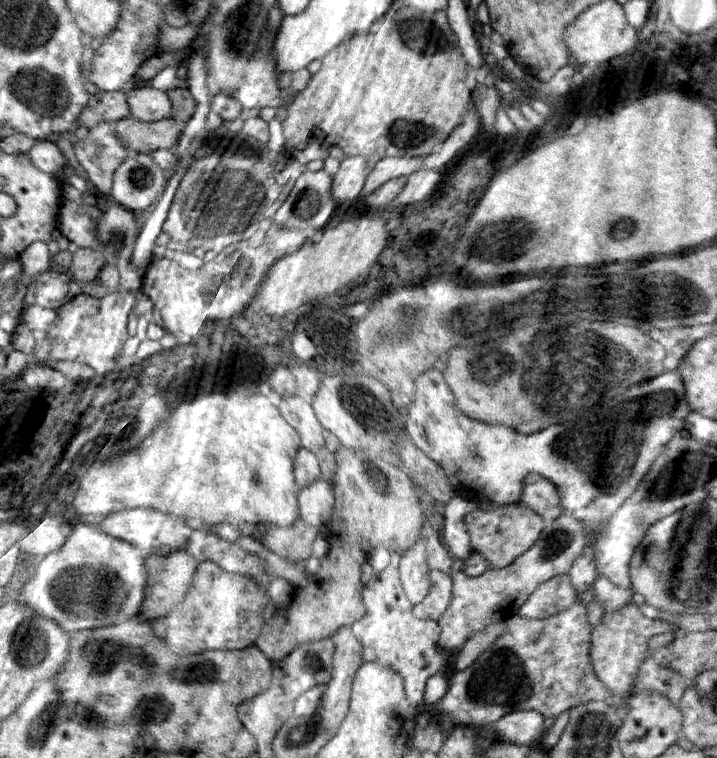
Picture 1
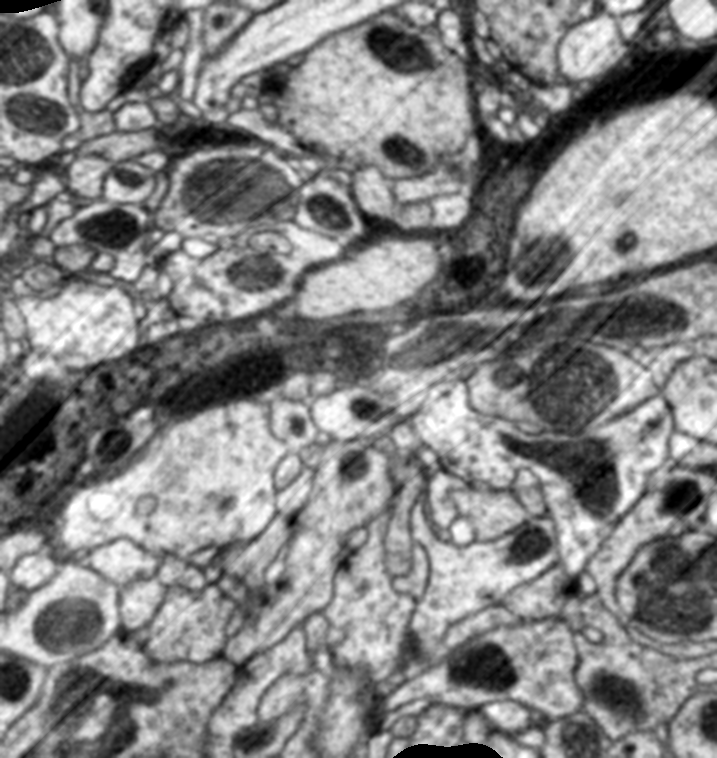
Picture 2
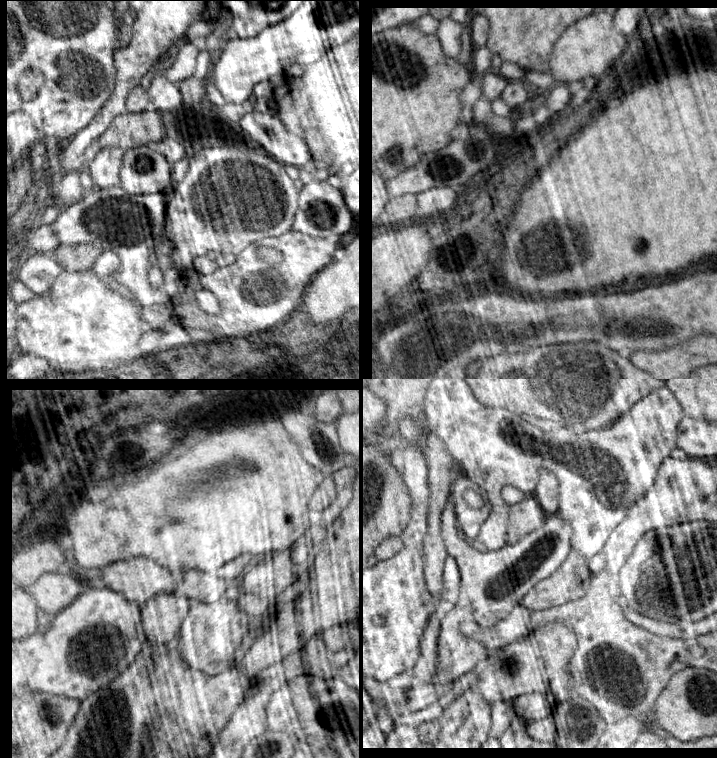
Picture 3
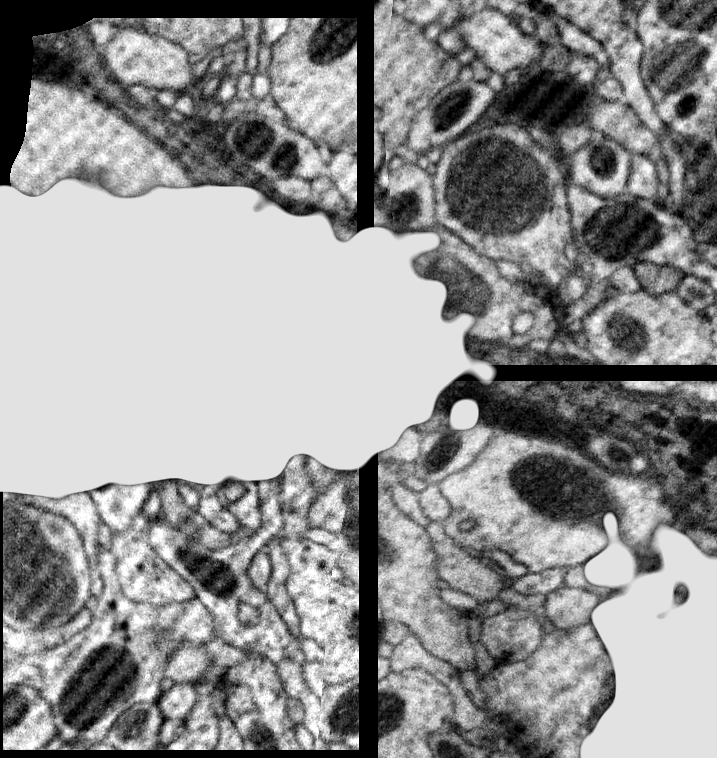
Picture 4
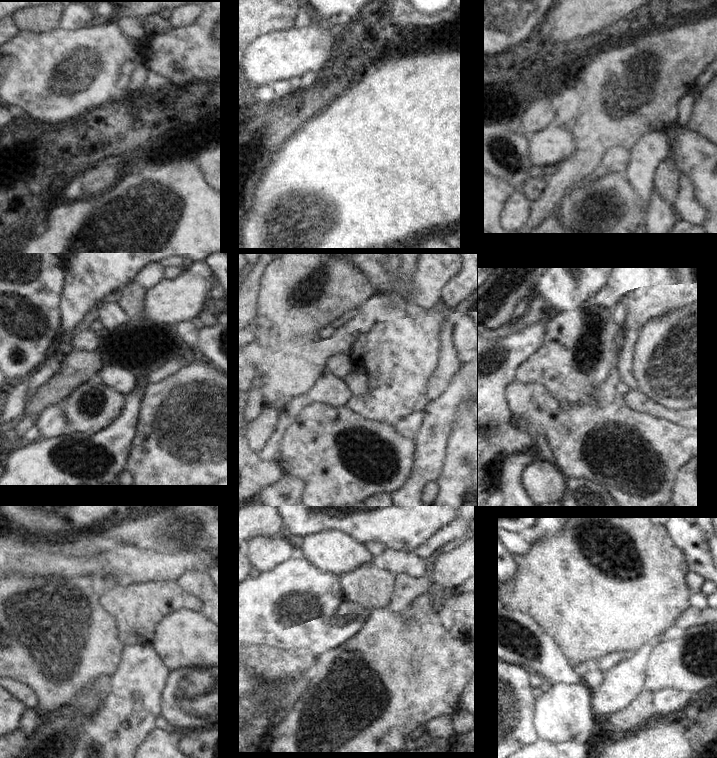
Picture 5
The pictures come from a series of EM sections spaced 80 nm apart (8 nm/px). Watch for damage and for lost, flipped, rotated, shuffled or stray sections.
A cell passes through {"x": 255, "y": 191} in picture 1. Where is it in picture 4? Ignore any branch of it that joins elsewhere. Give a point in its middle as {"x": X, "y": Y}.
{"x": 503, "y": 196}

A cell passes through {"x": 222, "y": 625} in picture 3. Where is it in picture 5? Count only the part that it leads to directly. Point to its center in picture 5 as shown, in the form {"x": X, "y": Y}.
{"x": 464, "y": 624}

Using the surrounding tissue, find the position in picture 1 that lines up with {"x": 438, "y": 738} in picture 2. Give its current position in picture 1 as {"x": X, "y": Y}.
{"x": 462, "y": 755}

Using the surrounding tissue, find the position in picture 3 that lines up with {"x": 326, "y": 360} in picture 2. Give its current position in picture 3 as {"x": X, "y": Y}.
{"x": 333, "y": 370}

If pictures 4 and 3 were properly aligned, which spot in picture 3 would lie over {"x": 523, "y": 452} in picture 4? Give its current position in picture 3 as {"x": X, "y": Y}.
{"x": 247, "y": 440}

